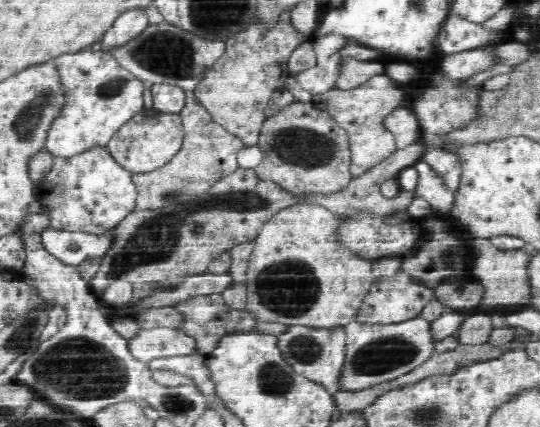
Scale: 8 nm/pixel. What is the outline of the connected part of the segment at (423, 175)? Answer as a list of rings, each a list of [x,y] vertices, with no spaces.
[[[420,159],[414,163],[417,170],[417,183],[415,183],[415,196],[426,199],[432,207],[432,213],[443,217],[451,209],[455,192],[445,189],[441,179],[431,170],[431,167]]]

